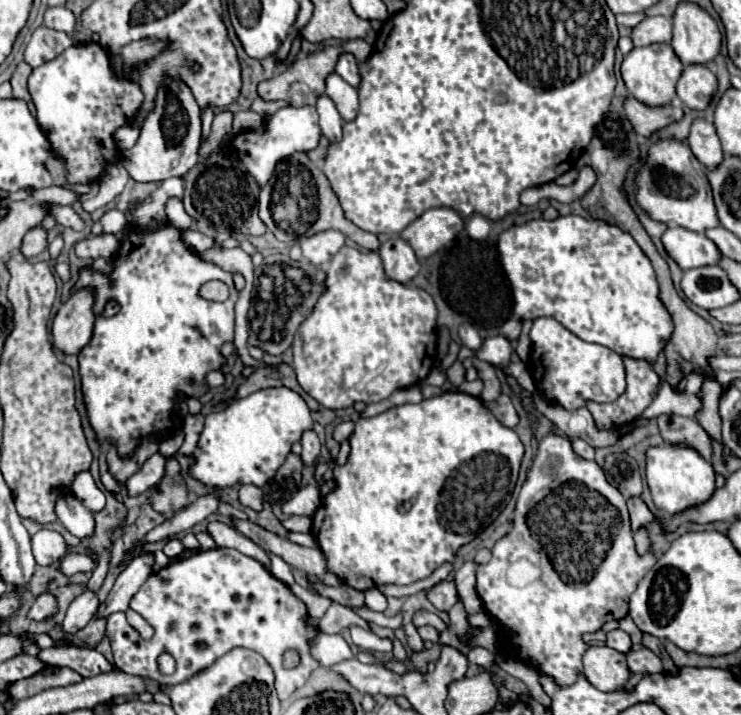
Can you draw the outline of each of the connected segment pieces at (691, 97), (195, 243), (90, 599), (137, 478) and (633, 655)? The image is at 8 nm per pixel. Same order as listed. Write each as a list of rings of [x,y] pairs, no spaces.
[[[687,65],[677,83],[677,95],[689,109],[705,109],[717,89],[717,77],[705,65]]]
[[[187,231],[185,241],[197,251],[207,251],[207,249],[213,249],[213,247],[221,247],[221,243],[217,243],[213,237],[207,237],[199,231]]]
[[[87,591],[83,595],[79,595],[67,609],[67,617],[63,621],[63,629],[69,633],[77,633],[81,627],[85,627],[89,623],[89,619],[95,615],[99,607],[97,595]]]
[[[153,455],[129,481],[127,481],[127,495],[137,497],[145,491],[151,491],[161,479],[163,479],[163,467],[165,467],[165,457],[163,455]]]
[[[639,647],[627,653],[627,665],[635,673],[661,673],[663,671],[661,659],[647,647]]]

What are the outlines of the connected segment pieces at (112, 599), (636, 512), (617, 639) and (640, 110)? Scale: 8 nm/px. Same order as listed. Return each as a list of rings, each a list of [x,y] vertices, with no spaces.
[[[141,551],[119,575],[115,581],[113,591],[109,593],[107,601],[99,607],[99,615],[109,617],[115,611],[127,611],[129,599],[141,589],[141,585],[147,581],[147,577],[153,573],[153,553]]]
[[[641,497],[627,499],[627,509],[629,509],[629,515],[631,515],[631,529],[633,531],[637,531],[641,527],[647,527],[649,523],[655,521],[653,511],[645,505],[645,501]]]
[[[615,629],[615,631],[607,633],[605,645],[615,649],[615,651],[619,651],[619,653],[627,653],[631,649],[631,639],[629,639],[629,635],[623,629]]]
[[[627,97],[623,101],[623,111],[625,111],[625,117],[629,119],[633,131],[643,137],[653,135],[657,129],[661,129],[673,121],[679,121],[683,117],[683,111],[677,107],[671,107],[671,105],[649,107],[633,97]]]

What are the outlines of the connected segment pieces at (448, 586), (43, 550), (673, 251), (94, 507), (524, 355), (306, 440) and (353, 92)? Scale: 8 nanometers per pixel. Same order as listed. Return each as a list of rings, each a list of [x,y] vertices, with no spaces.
[[[439,581],[427,591],[427,599],[435,605],[437,611],[449,611],[461,597],[455,581]]]
[[[41,529],[33,535],[31,539],[33,543],[33,555],[35,555],[35,561],[39,565],[55,565],[59,563],[65,553],[67,553],[67,543],[65,539],[57,533],[57,531],[51,531],[51,529]]]
[[[677,225],[667,227],[661,237],[665,251],[681,269],[695,269],[703,265],[717,265],[721,253],[713,247],[713,241],[703,233],[695,233]]]
[[[81,471],[81,473],[75,475],[75,479],[71,483],[71,491],[93,513],[101,511],[105,507],[105,495],[95,485],[95,481],[93,481],[93,477],[91,477],[89,471]]]
[[[532,320],[522,321],[522,331],[517,341],[516,352],[522,361],[529,360],[531,347],[529,347],[529,332],[532,327]]]
[[[305,431],[303,439],[301,439],[301,445],[303,445],[303,453],[301,453],[303,463],[313,467],[315,465],[315,459],[321,455],[321,441],[315,435],[315,431]]]
[[[337,73],[327,75],[325,83],[327,83],[327,91],[325,91],[325,93],[335,101],[335,105],[337,105],[337,109],[339,109],[341,117],[343,117],[345,121],[355,119],[357,109],[359,109],[357,89],[351,87],[347,81],[343,81]]]

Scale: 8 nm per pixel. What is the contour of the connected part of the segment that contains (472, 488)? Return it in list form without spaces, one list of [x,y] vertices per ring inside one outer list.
[[[445,391],[441,395],[423,399],[421,403],[397,405],[397,407],[391,407],[391,409],[387,409],[387,411],[375,415],[375,417],[359,419],[349,441],[351,441],[351,451],[349,451],[347,463],[335,465],[335,469],[333,469],[335,487],[325,497],[321,497],[321,507],[313,515],[311,531],[315,535],[315,541],[317,541],[319,549],[323,551],[329,573],[337,575],[345,585],[349,585],[357,591],[367,591],[373,585],[381,587],[381,585],[387,585],[387,583],[407,585],[407,583],[413,583],[417,579],[427,577],[441,563],[453,561],[455,551],[461,545],[473,541],[475,535],[481,533],[499,515],[499,511],[503,509],[503,505],[507,503],[507,499],[513,493],[513,487],[517,483],[519,465],[521,465],[521,459],[523,459],[523,443],[521,443],[519,435],[513,429],[501,425],[497,421],[497,417],[483,405],[483,401],[479,397],[463,393],[463,391]]]

